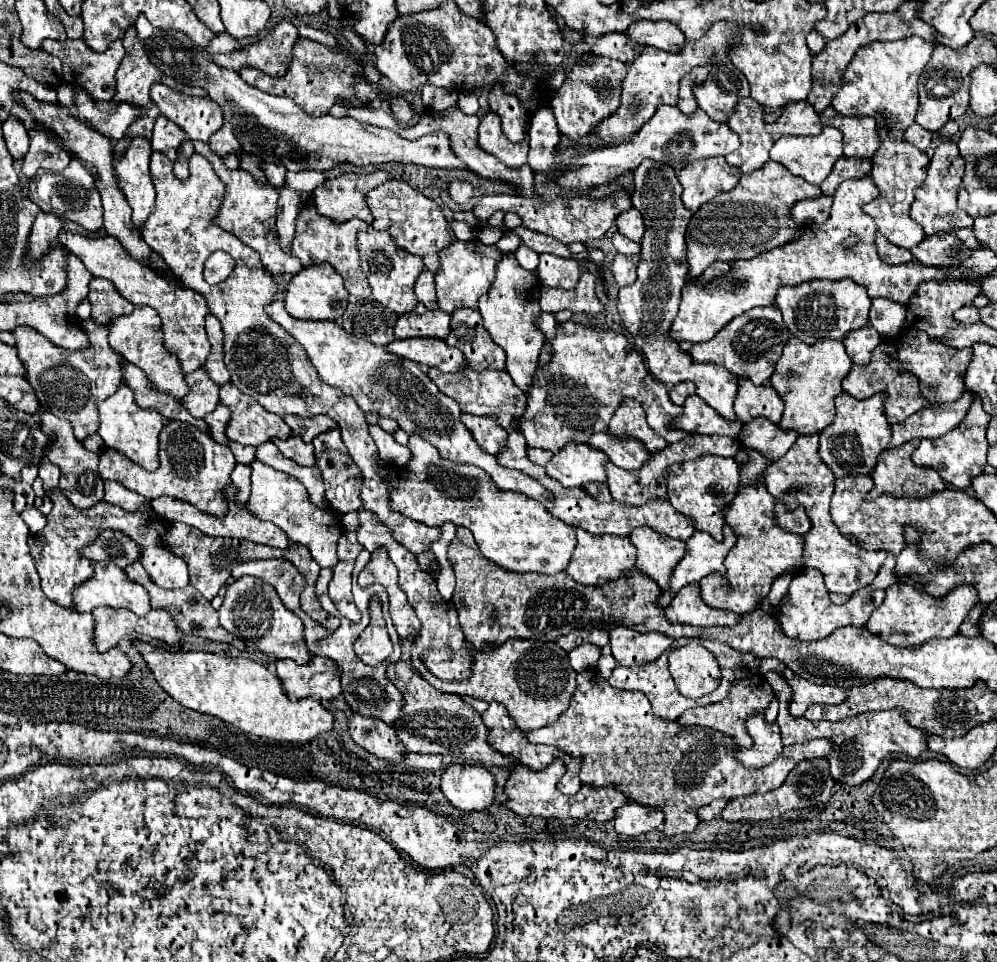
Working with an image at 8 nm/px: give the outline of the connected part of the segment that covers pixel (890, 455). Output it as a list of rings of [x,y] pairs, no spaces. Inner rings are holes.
[[[911,441],[911,443],[905,443],[897,449],[887,449],[885,451],[885,457],[879,457],[877,459],[877,467],[875,471],[871,473],[873,477],[873,489],[867,493],[867,499],[875,499],[883,493],[891,493],[893,497],[909,497],[909,499],[925,499],[925,497],[931,497],[933,493],[937,491],[945,491],[945,481],[939,477],[939,473],[935,469],[927,469],[927,467],[917,467],[913,461],[911,461],[911,453],[913,449],[919,445],[919,441]]]

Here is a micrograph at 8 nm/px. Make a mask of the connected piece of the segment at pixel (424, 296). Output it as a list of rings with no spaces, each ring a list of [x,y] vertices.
[[[423,269],[423,273],[415,281],[415,295],[417,301],[423,303],[427,309],[437,309],[437,297],[435,297],[435,281],[433,273]]]

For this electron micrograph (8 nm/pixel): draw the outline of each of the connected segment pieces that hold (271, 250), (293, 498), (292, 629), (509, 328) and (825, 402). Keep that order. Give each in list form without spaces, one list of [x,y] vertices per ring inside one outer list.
[[[193,141],[195,145],[195,153],[207,157],[215,169],[215,173],[221,177],[221,181],[227,185],[227,191],[225,191],[225,201],[221,205],[221,211],[215,219],[215,223],[233,233],[237,239],[241,239],[245,245],[249,245],[251,249],[255,249],[259,255],[261,255],[261,261],[263,261],[263,267],[275,277],[275,275],[295,275],[303,269],[303,265],[297,261],[297,257],[293,255],[287,255],[281,251],[279,247],[279,239],[277,239],[277,233],[275,233],[275,211],[277,211],[277,199],[279,199],[279,193],[275,187],[267,185],[267,183],[259,183],[255,181],[255,177],[251,177],[251,173],[243,171],[243,169],[227,169],[223,159],[211,151],[211,147],[203,141]]]
[[[261,461],[251,463],[253,475],[253,489],[251,497],[247,501],[247,511],[253,513],[255,517],[263,517],[263,521],[281,521],[281,529],[287,533],[287,537],[293,543],[305,545],[311,551],[311,557],[321,565],[321,567],[335,567],[337,565],[337,541],[341,537],[341,525],[335,521],[331,509],[327,515],[327,509],[317,509],[309,501],[307,489],[295,479],[289,477],[281,471],[275,471]]]
[[[241,577],[231,587],[227,587],[223,607],[219,609],[221,627],[229,633],[237,633],[247,645],[257,647],[265,655],[275,655],[277,659],[293,659],[297,663],[311,661],[311,653],[303,641],[301,619],[285,609],[275,589],[261,579]]]
[[[505,253],[501,263],[497,265],[497,277],[489,293],[479,299],[479,313],[483,317],[485,329],[489,331],[491,339],[507,353],[505,369],[521,391],[527,391],[531,387],[533,373],[539,365],[539,353],[543,349],[543,333],[533,323],[533,319],[541,313],[539,289],[539,279],[533,273],[519,269],[519,263],[513,253]]]
[[[791,337],[771,377],[771,385],[783,399],[785,409],[779,421],[781,429],[797,431],[799,435],[813,435],[825,429],[835,417],[835,397],[841,393],[841,381],[851,369],[851,359],[841,341],[819,341],[807,345]]]

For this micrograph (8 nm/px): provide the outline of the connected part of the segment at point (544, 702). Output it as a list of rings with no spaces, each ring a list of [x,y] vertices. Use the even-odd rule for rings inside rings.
[[[509,639],[501,647],[489,653],[475,653],[475,665],[471,681],[441,681],[433,677],[425,665],[419,671],[427,683],[443,693],[453,693],[459,697],[473,697],[483,701],[501,703],[509,717],[521,731],[541,729],[553,723],[569,705],[575,691],[575,671],[569,663],[567,653],[553,641],[523,641]]]

